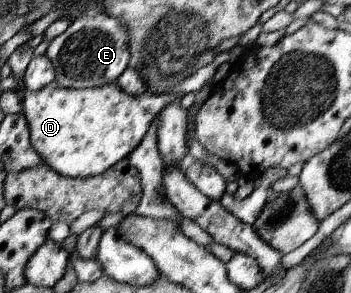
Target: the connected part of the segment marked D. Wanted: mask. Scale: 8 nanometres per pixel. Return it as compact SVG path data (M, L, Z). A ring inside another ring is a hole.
M117 82L103 87L89 89L65 89L65 87L45 86L39 91L23 91L23 111L29 125L29 141L33 149L41 156L43 163L48 164L56 172L70 178L92 178L104 174L117 161L128 157L129 153L143 141L153 119L161 110L173 103L175 97L183 97L183 91L153 95L143 93L137 97L127 95Z

